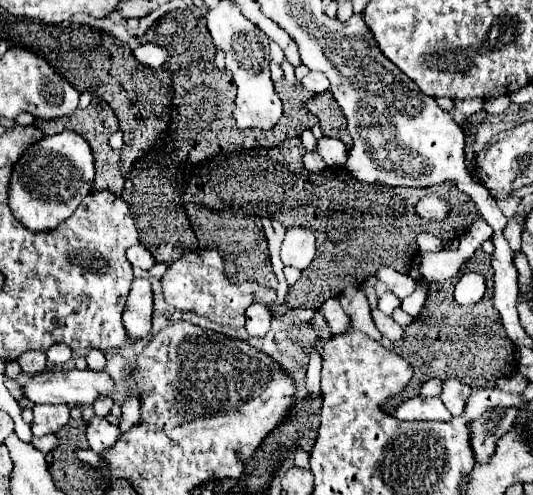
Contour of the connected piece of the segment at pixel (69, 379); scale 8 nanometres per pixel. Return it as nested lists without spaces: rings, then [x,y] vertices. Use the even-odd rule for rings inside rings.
[[[56,369],[56,371],[44,371],[40,375],[32,375],[30,381],[22,387],[22,395],[26,399],[30,399],[32,403],[64,403],[68,407],[72,405],[86,405],[86,403],[94,403],[94,399],[98,395],[110,395],[114,393],[114,383],[110,379],[110,375],[102,373],[102,371],[78,371],[78,369]]]

